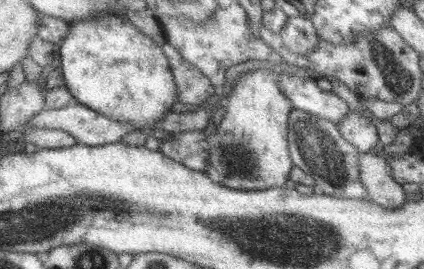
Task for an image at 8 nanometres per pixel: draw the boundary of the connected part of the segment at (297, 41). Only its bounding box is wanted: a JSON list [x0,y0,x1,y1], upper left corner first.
[281,16,320,56]

